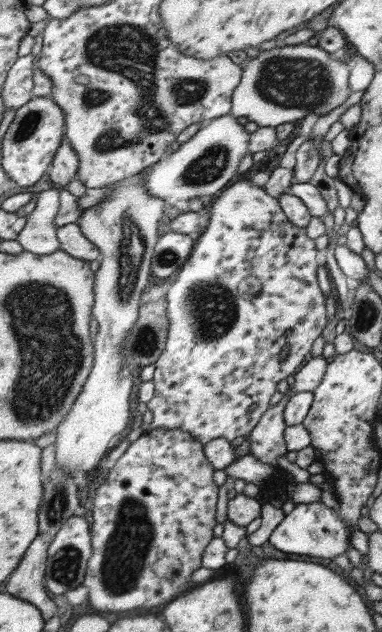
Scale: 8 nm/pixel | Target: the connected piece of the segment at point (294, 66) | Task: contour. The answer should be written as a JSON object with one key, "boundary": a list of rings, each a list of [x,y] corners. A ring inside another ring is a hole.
{"boundary":[[[309,43],[275,47],[260,52],[255,59],[247,59],[239,65],[241,68],[241,81],[232,96],[231,115],[245,116],[249,122],[257,123],[259,127],[275,128],[285,123],[296,123],[303,120],[305,115],[315,113],[319,117],[331,113],[333,109],[341,106],[351,96],[349,90],[350,61],[332,59],[328,51]]]}

